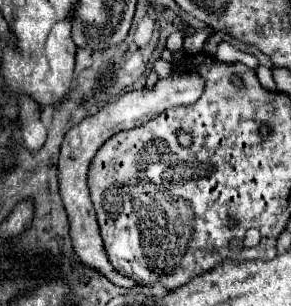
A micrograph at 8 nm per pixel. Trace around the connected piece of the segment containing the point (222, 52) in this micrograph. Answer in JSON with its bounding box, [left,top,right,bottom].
[215,42,257,67]

